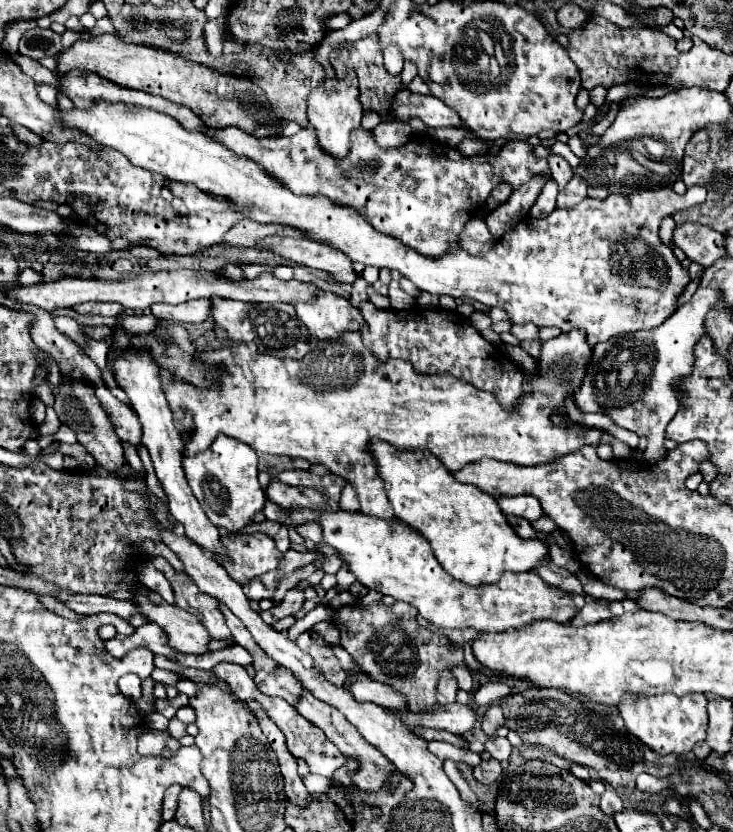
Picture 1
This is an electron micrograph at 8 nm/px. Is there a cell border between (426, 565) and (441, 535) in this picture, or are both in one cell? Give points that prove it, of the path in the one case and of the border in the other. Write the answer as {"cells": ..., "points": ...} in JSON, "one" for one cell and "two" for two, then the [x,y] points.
{"cells":"two","points":[[396,518],[411,525],[411,528],[422,533],[430,541],[434,557],[454,579],[466,585],[477,587]]}

